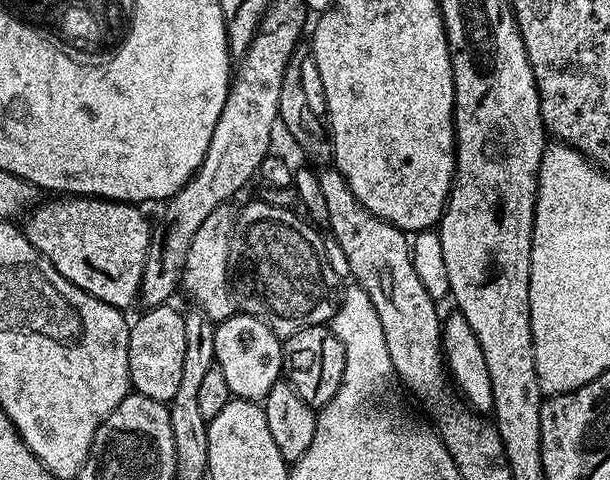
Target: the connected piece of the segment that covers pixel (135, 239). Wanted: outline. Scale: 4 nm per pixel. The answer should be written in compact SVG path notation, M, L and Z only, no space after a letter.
M52 197L49 203L37 202L30 214L23 220L24 236L54 265L66 281L78 285L86 293L98 297L106 305L128 309L137 302L142 281L142 269L146 265L148 246L152 240L153 228L148 227L148 219L141 208L134 203L117 203L115 199L97 199L95 197Z

